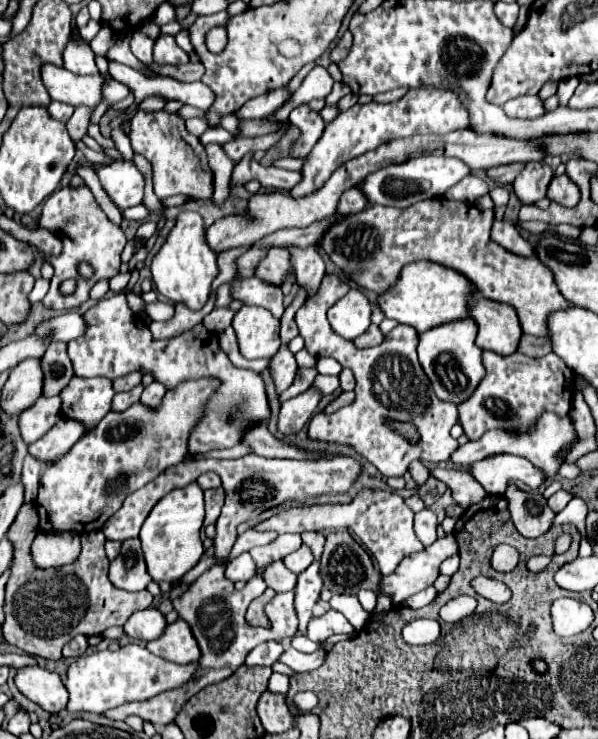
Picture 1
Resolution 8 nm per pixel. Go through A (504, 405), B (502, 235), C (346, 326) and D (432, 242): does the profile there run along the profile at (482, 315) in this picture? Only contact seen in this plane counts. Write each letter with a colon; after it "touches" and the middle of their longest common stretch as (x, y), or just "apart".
A: touches (499, 353)
B: apart
C: apart
D: touches (505, 303)

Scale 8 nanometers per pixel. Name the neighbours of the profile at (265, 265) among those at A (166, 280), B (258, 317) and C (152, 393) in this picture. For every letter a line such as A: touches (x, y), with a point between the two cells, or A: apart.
A: apart
B: apart
C: apart

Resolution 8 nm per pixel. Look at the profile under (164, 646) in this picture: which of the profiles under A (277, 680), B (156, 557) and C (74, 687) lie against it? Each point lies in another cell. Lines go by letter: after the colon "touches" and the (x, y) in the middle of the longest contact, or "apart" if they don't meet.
A: apart
B: apart
C: touches (167, 659)

